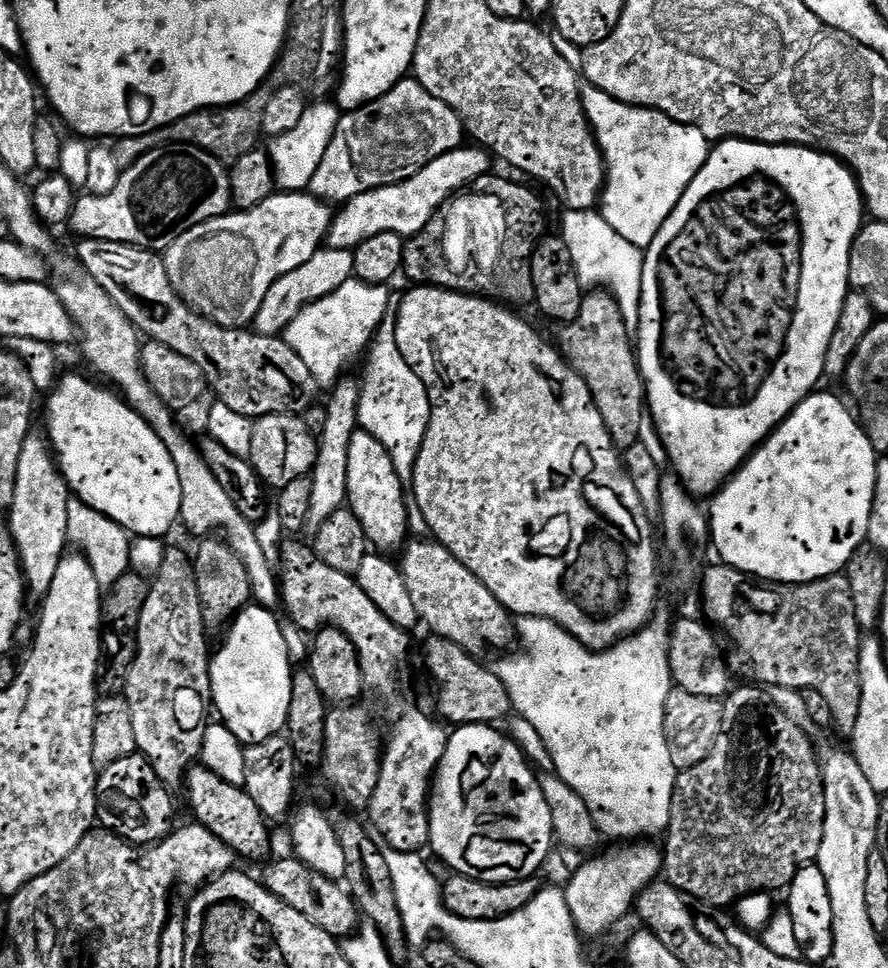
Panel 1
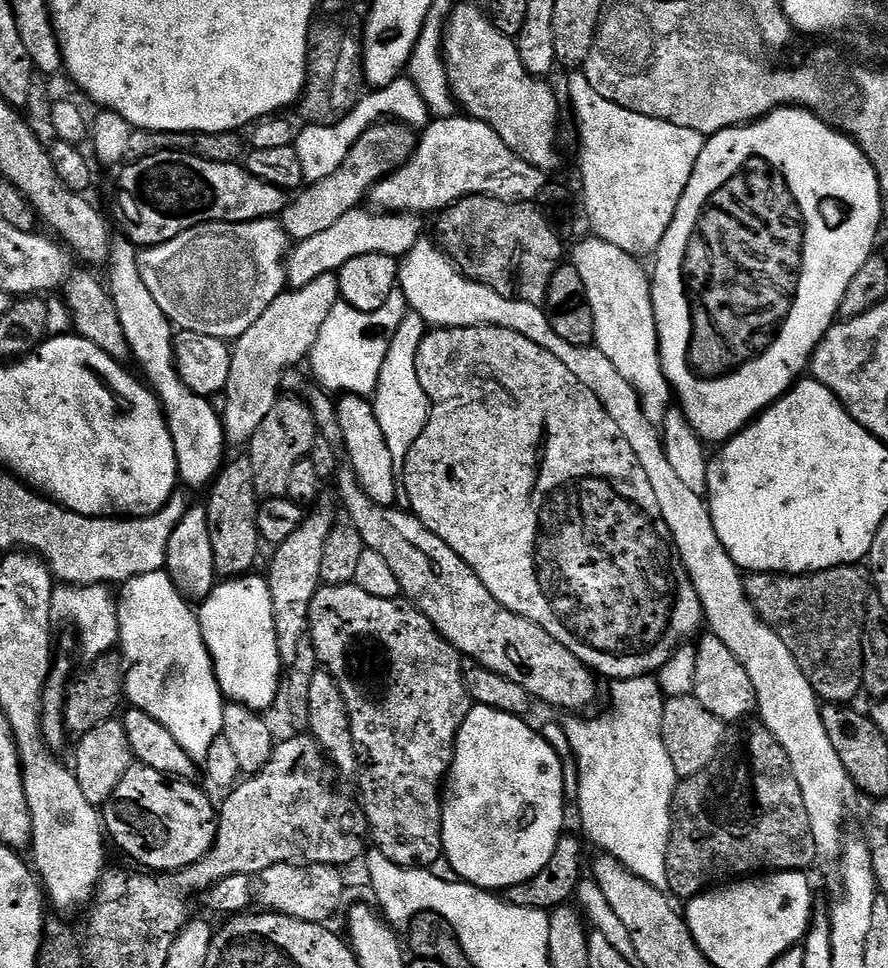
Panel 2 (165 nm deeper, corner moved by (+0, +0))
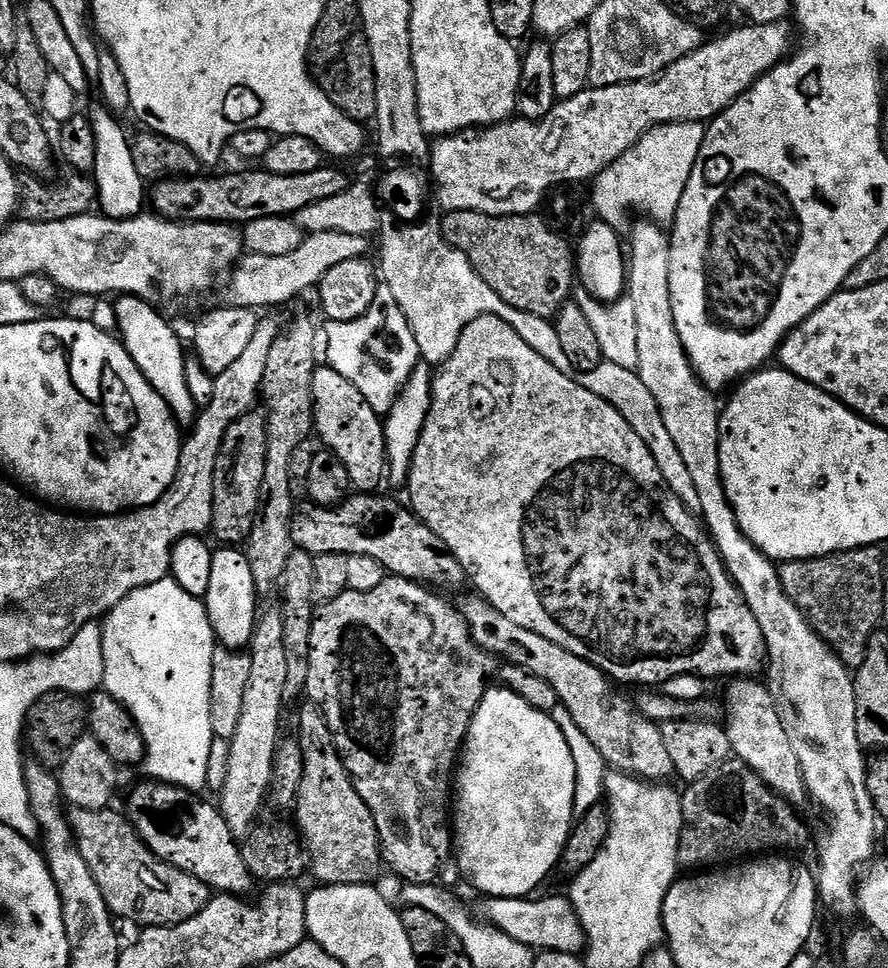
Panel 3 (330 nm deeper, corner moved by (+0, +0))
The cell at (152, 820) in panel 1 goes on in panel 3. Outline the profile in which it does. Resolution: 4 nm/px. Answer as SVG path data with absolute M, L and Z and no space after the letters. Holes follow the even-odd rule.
M140 784L128 800L126 815L155 856L198 878L213 893L243 897L254 885L241 845L230 834L226 818L215 803L199 800L195 791L173 784Z

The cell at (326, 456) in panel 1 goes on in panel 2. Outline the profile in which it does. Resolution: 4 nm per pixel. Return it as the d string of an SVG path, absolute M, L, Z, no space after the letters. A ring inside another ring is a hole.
M316 506L305 515L298 530L286 538L286 542L275 545L272 561L268 564L266 579L270 590L270 602L274 610L274 630L278 636L281 661L291 666L298 654L298 642L308 635L308 615L314 594L322 587L322 553L326 551L326 538L334 526L332 512Z

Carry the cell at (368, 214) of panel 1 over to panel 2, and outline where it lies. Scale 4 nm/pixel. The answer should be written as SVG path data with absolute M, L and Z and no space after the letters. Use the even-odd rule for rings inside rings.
M353 210L348 212L330 230L322 230L322 234L314 234L314 238L299 241L289 251L286 261L286 280L292 288L306 286L306 282L314 282L314 278L322 278L327 272L336 274L350 258L358 258L358 254L386 254L402 258L422 238L420 232L421 217L416 214L393 214L379 210Z

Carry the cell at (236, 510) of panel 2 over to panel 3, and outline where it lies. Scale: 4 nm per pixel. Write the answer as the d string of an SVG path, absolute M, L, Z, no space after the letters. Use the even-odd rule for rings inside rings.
M251 410L238 418L226 430L218 450L214 470L214 506L212 507L211 535L216 535L221 545L247 545L258 502L262 494L262 478L266 474L266 446L268 445L268 417L263 411Z

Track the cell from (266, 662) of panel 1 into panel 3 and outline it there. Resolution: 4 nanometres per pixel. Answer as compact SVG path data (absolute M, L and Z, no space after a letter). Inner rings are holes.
M224 546L213 551L210 566L210 590L206 603L208 617L212 623L212 632L216 635L217 641L225 648L247 649L251 645L252 635L256 629L258 597L254 574L250 574L250 562L239 547Z

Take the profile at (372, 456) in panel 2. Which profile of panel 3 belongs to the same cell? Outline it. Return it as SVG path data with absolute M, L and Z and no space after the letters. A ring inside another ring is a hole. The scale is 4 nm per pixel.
M327 366L317 367L312 387L312 418L315 435L322 441L323 447L334 453L342 460L342 465L346 466L351 487L360 494L375 493L379 489L376 487L382 482L385 483L388 467L388 458L384 451L384 420L372 409L370 402L362 398L358 386L354 386L350 378L342 378L338 370Z

